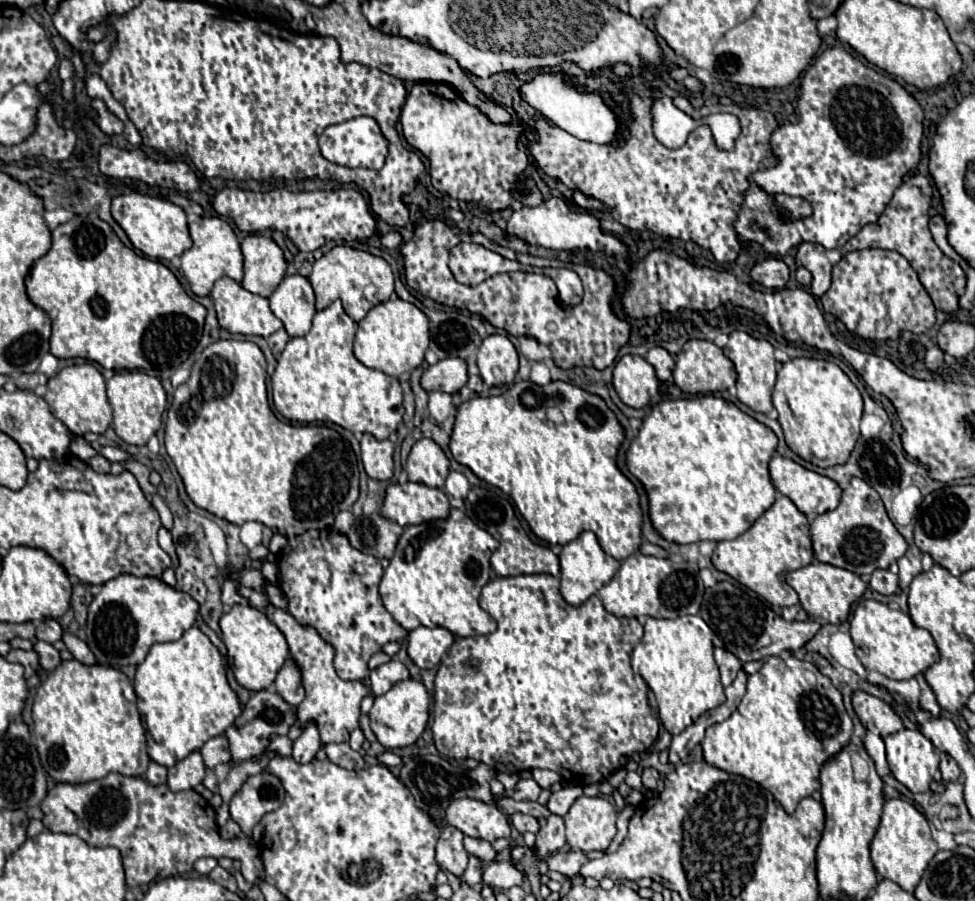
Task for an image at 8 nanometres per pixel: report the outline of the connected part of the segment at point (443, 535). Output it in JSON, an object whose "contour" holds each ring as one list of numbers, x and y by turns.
{"contour":[[451,509,451,515,443,521,427,521,421,525,407,527,403,535,399,537,395,555,391,557,391,563,385,569,381,585,379,585,379,593,381,593,385,609,407,631,413,631,419,625,425,625,425,627,449,629,457,637,493,633,497,623,493,621,491,615,487,615,487,611,479,607,479,595,481,595,481,589,489,583,489,577,491,577,489,559,493,549,497,547,499,543,487,531,479,529,459,509]]}

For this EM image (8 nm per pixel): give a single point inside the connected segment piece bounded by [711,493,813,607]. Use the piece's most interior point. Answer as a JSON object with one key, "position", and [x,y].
{"position":[778,542]}

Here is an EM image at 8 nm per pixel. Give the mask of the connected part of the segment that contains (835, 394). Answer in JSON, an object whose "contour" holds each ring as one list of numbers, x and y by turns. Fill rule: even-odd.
{"contour":[[805,357,779,363,777,383,773,389,773,407,779,413,785,443,797,457,817,467,847,463,859,439,863,397,835,363]]}

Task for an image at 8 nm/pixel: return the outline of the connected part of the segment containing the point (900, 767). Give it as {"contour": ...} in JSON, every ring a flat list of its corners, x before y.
{"contour":[[901,729,885,739,893,777,911,793,925,793,939,771,939,751,919,729]]}

